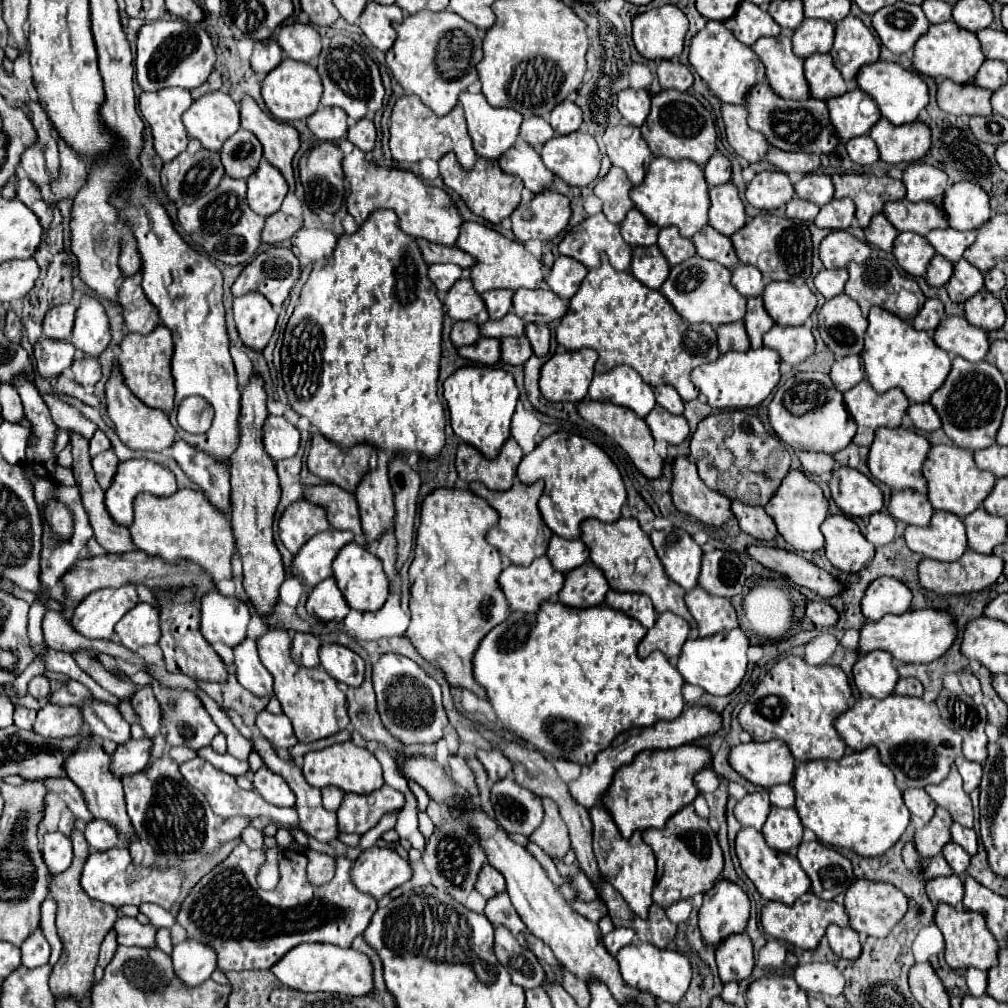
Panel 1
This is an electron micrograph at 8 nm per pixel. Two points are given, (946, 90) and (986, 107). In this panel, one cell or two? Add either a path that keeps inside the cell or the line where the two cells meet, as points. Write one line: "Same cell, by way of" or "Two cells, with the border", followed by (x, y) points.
Same cell, by way of (978, 107)

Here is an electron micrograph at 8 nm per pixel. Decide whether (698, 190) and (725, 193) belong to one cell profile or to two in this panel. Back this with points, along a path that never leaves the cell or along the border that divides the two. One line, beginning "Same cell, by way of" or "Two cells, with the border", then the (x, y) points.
Two cells, with the border (709, 187), (709, 225)

